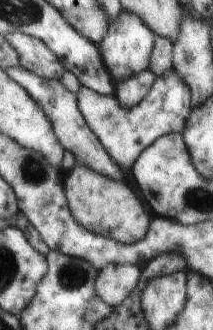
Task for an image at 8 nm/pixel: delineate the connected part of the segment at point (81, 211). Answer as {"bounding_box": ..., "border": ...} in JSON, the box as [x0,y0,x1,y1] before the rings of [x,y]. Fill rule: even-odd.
{"bounding_box":[64,165,152,243],"border":[[[76,165],[68,173],[64,187],[70,215],[88,231],[94,231],[96,235],[104,235],[118,243],[136,243],[148,233],[152,215],[144,211],[142,201],[134,195],[134,187],[128,187],[126,181],[116,181],[92,167]]]}

